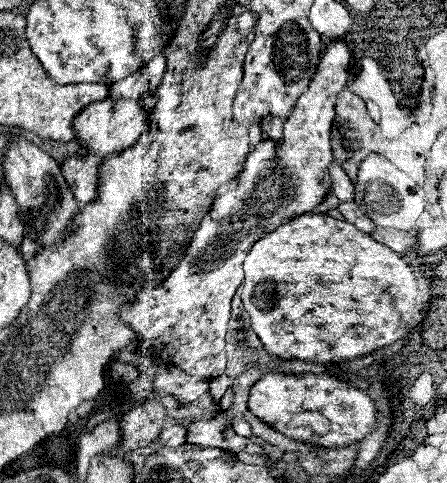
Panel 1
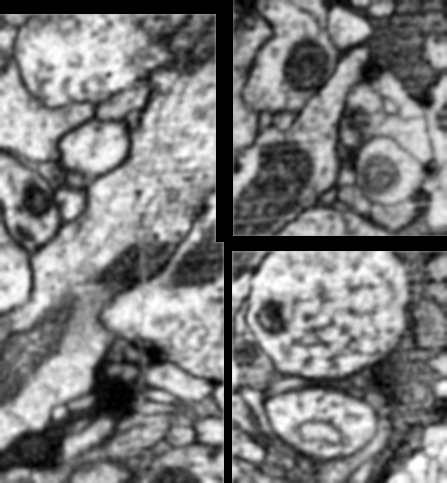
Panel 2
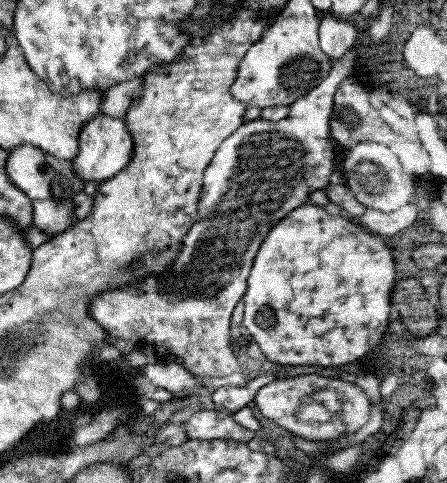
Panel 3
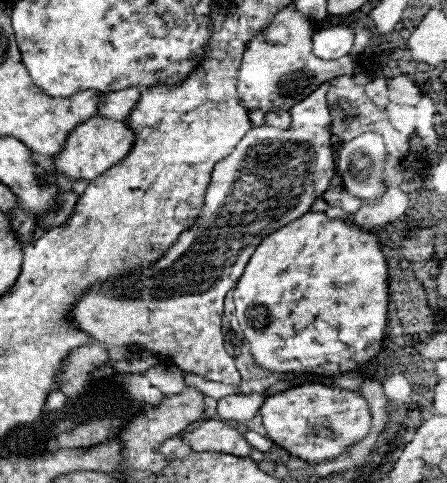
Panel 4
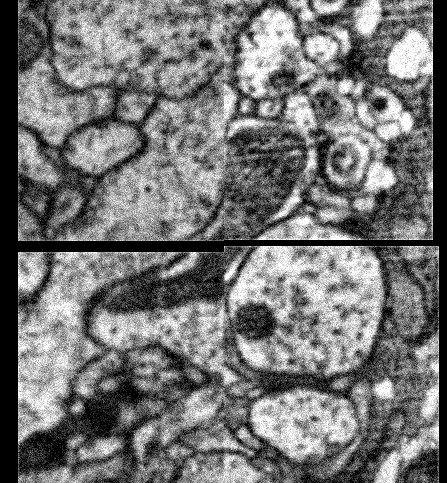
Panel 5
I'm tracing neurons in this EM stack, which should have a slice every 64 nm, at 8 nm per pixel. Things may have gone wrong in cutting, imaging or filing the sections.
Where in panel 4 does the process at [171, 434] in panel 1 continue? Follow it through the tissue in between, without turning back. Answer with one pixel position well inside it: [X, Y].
[176, 448]

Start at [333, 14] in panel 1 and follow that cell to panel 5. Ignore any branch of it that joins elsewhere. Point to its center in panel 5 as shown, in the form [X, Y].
[321, 48]

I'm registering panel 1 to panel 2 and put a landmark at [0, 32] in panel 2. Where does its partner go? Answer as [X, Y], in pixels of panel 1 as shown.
[12, 10]

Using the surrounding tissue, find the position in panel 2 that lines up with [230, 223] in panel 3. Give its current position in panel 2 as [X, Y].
[244, 218]

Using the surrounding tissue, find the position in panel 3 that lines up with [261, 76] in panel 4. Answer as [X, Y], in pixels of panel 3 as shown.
[267, 67]

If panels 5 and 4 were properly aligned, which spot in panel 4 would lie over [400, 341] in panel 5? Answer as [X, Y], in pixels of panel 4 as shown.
[407, 337]

